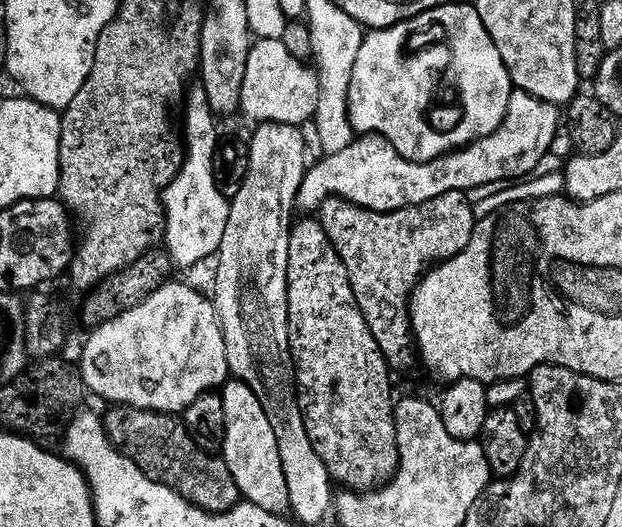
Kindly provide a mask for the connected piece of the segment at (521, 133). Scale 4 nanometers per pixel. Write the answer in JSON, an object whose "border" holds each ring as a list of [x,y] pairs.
{"border":[[[514,91],[509,112],[505,116],[505,122],[497,131],[482,140],[475,140],[466,144],[460,150],[454,150],[439,160],[433,160],[429,164],[412,164],[406,156],[398,154],[396,148],[385,139],[384,136],[369,134],[364,138],[357,138],[354,143],[342,150],[339,154],[326,155],[317,165],[310,167],[305,173],[305,180],[301,183],[301,189],[297,195],[297,208],[302,213],[313,214],[320,209],[322,204],[330,198],[347,200],[350,204],[357,204],[361,208],[368,208],[370,212],[395,212],[400,208],[416,208],[438,198],[441,194],[451,191],[472,193],[472,188],[492,189],[494,186],[504,185],[506,182],[517,182],[522,178],[529,178],[537,171],[541,159],[550,155],[550,148],[563,124],[563,112],[556,104],[548,104],[539,98],[529,95],[528,92]]]}

